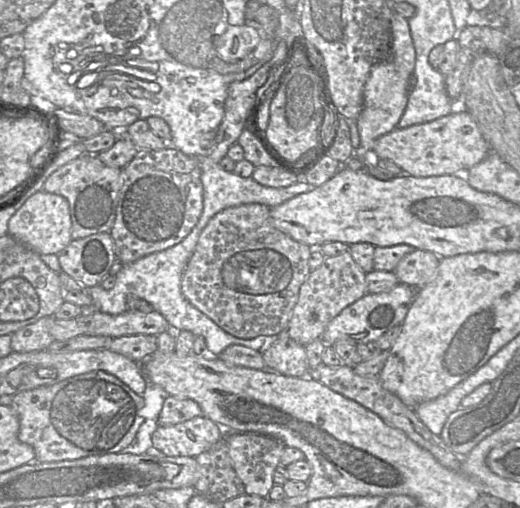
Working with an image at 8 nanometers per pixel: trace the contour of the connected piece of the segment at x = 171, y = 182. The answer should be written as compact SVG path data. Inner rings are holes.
M174 146L160 150L138 150L135 157L122 168L116 218L110 230L117 261L128 264L163 251L181 242L192 231L203 211L201 173L197 157L186 155Z

